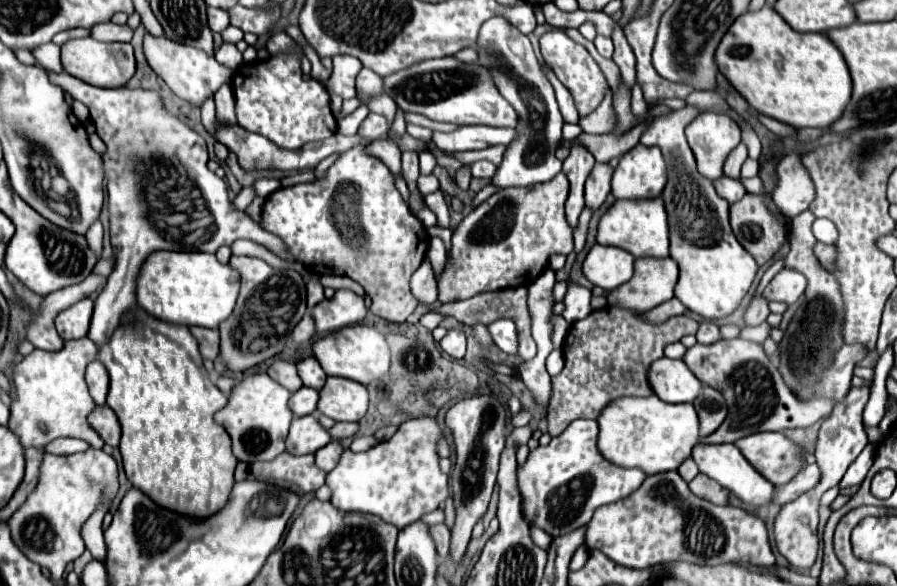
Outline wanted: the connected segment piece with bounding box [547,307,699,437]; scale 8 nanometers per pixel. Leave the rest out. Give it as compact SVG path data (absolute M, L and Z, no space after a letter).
M605 307L599 311L589 313L585 319L573 323L569 327L567 339L563 343L563 355L565 355L565 367L559 375L551 377L553 381L553 395L549 399L549 413L547 413L547 421L549 421L549 435L561 435L567 425L575 419L597 419L599 413L603 411L603 407L623 395L629 397L647 397L651 395L651 387L647 383L647 369L655 359L663 357L663 349L669 343L677 343L683 335L695 335L697 333L699 323L693 321L691 317L679 315L679 317L671 317L667 323L663 325L651 325L645 323L635 311L629 309L619 309L619 307Z

